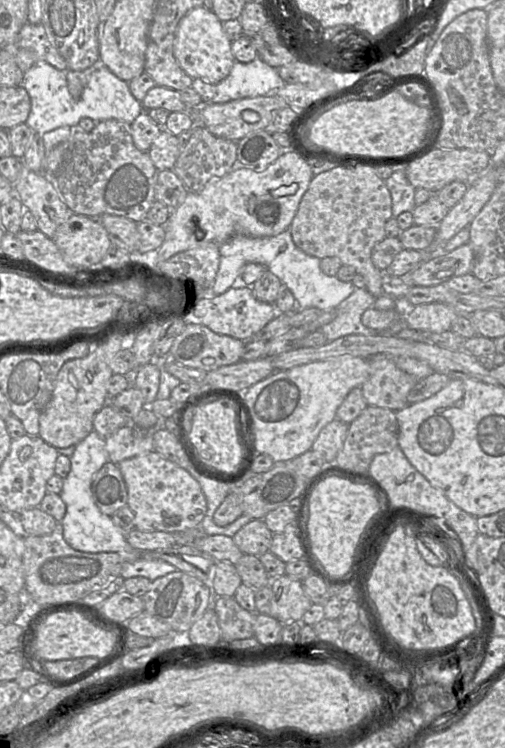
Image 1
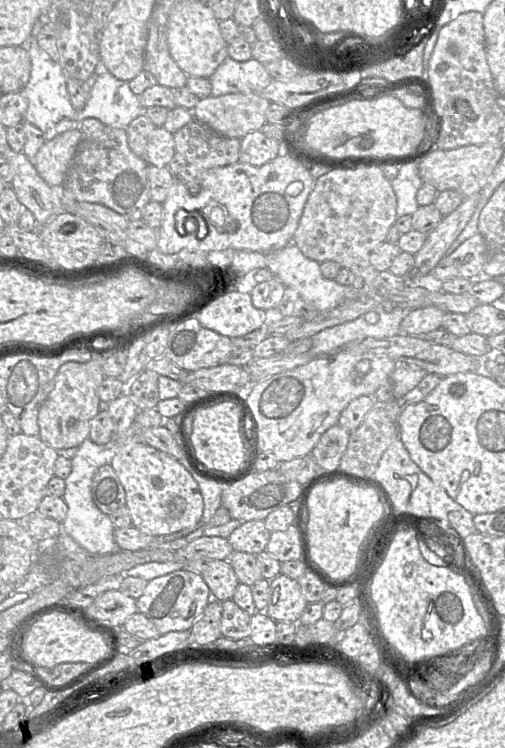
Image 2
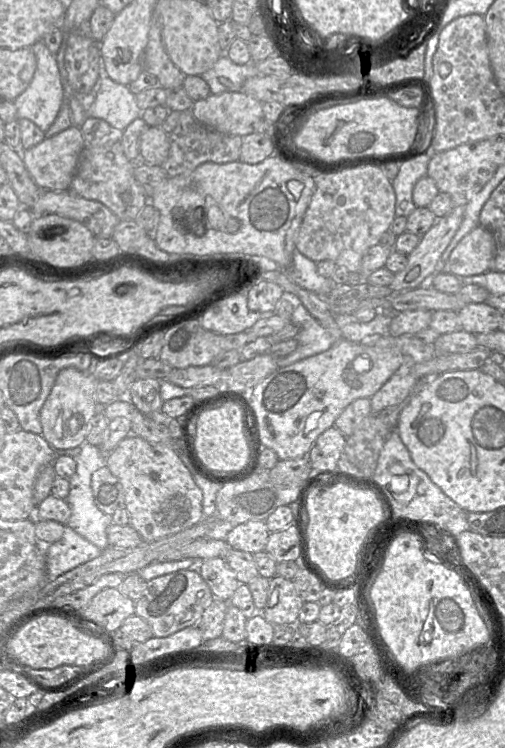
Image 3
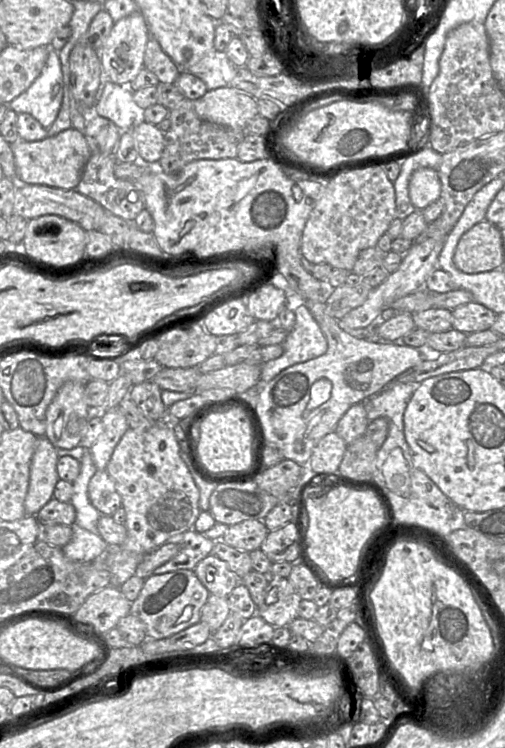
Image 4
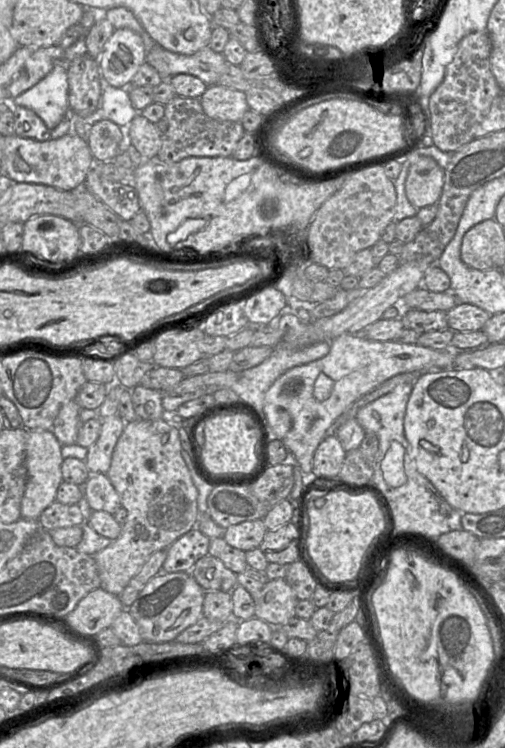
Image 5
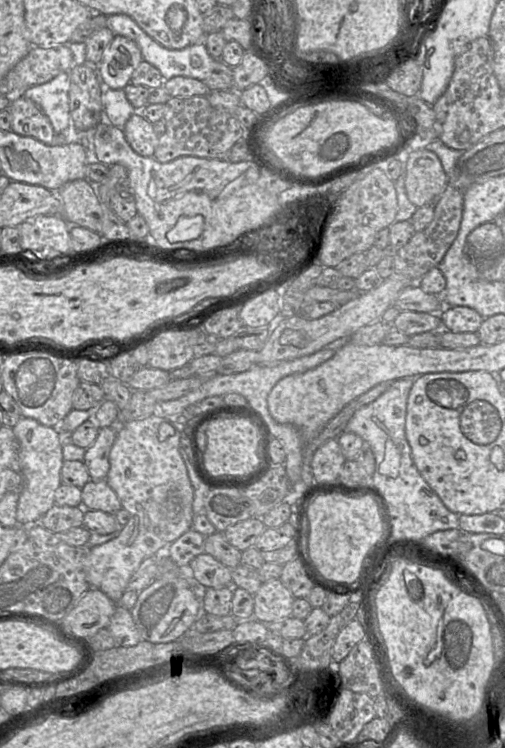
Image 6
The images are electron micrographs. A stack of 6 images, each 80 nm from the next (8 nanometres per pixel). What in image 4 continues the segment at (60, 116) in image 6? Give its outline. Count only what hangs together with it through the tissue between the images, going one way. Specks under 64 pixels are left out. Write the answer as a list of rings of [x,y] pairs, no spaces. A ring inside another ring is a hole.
[[[49,49],[45,66],[30,87],[13,99],[9,108],[32,115],[48,129],[55,121],[63,99],[63,75],[58,52]]]

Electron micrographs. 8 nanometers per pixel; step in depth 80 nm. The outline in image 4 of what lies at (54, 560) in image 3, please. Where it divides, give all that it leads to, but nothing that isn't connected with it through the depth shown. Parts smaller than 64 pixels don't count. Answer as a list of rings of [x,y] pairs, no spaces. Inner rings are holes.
[[[75,523],[71,525],[72,538],[68,544],[61,548],[65,557],[80,563],[92,562],[101,558],[109,549],[109,545],[100,537]]]

